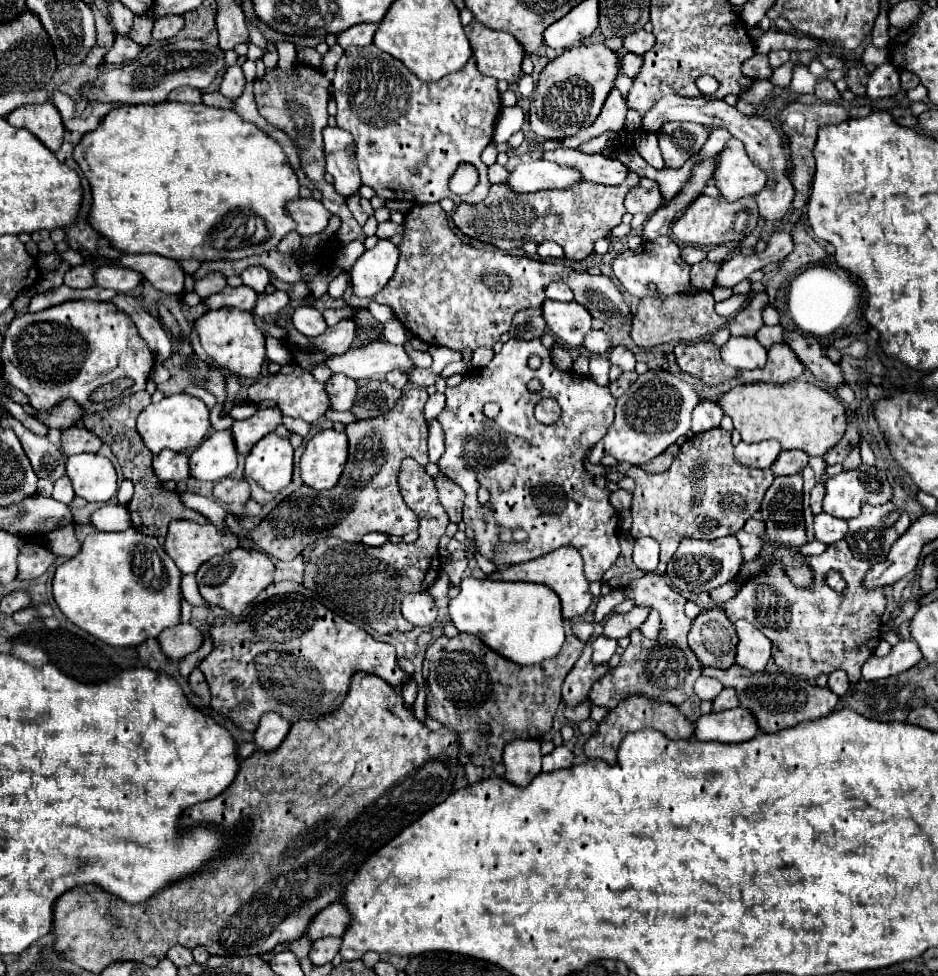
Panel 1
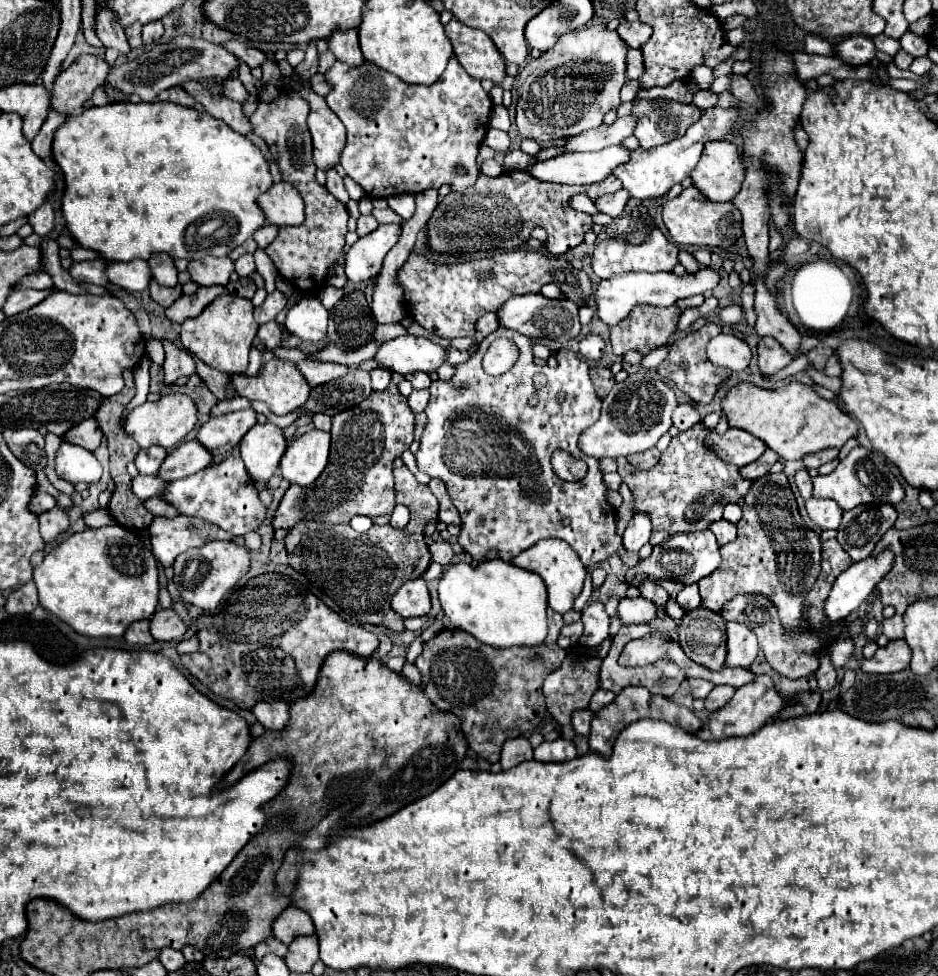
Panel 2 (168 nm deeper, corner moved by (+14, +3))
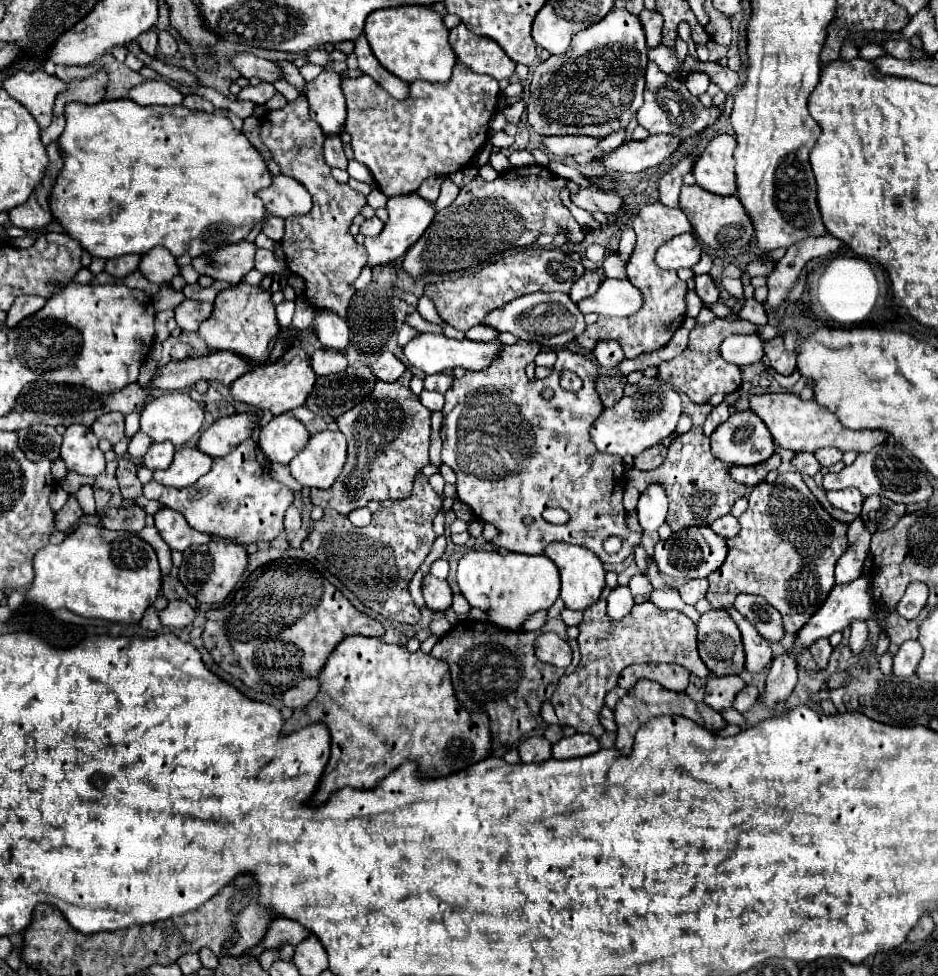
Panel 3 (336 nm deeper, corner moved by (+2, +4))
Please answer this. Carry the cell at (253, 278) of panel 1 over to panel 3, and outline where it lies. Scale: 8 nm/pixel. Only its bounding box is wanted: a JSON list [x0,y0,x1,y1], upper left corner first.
[256,249,286,275]

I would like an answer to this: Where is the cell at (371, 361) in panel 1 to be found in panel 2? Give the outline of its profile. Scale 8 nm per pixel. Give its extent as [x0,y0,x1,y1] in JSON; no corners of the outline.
[374,334,444,376]

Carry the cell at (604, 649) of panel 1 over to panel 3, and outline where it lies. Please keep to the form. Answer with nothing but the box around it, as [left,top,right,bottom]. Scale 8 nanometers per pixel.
[608,585,634,621]

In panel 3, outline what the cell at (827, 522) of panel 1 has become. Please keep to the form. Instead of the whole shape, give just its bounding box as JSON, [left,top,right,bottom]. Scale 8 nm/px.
[826,487,864,515]

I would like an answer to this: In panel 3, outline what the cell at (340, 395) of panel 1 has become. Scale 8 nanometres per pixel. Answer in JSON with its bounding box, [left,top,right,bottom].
[310,349,348,375]

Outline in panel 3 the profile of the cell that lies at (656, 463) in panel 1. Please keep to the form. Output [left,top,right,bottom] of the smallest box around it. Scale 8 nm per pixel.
[634,445,666,471]

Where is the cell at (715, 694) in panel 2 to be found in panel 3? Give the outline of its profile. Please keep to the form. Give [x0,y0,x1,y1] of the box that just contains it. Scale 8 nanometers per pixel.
[734,685,760,713]

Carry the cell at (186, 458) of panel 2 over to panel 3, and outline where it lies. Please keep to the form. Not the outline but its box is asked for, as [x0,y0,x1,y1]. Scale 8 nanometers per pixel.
[154,449,212,487]

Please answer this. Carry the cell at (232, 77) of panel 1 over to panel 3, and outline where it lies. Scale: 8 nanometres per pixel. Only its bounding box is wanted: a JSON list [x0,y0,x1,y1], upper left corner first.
[238,83,276,105]

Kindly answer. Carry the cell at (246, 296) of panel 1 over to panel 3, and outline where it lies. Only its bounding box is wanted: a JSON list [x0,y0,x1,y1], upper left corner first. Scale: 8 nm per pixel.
[176,299,212,333]

